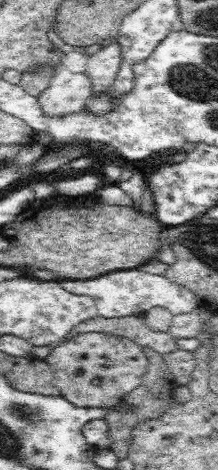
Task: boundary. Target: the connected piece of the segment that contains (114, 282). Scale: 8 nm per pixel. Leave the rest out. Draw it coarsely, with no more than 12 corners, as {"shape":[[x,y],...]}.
{"shape":[[138,268],[60,281],[111,320],[201,307],[188,288]]}

